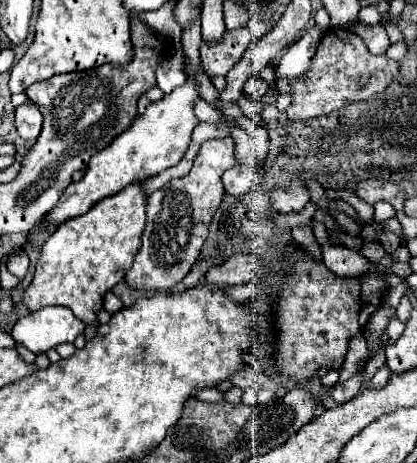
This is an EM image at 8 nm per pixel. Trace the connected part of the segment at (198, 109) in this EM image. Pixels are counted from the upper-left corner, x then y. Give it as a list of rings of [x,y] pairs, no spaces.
[[[197,100],[195,102],[195,116],[203,122],[217,122],[219,120],[219,110],[215,110],[211,104],[207,104],[205,100]]]

